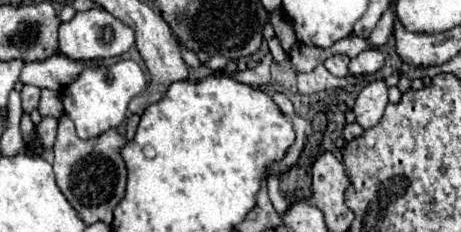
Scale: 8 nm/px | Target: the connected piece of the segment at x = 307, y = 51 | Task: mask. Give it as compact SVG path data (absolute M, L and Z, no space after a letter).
M296 43L286 55L288 55L290 67L296 73L308 73L316 65L324 63L324 59L326 59L326 51L324 49L314 47L314 45L304 45L304 43Z

